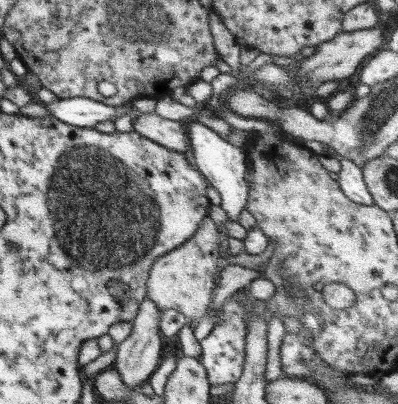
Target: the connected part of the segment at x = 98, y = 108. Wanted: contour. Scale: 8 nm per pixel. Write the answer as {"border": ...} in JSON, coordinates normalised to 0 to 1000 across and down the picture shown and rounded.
{"border":[[[206,240],[148,245],[111,262],[128,277],[131,290],[183,312],[219,317],[236,317],[249,302],[264,302],[264,297],[291,297],[342,272],[332,252],[317,255],[314,262],[289,265]]]}

